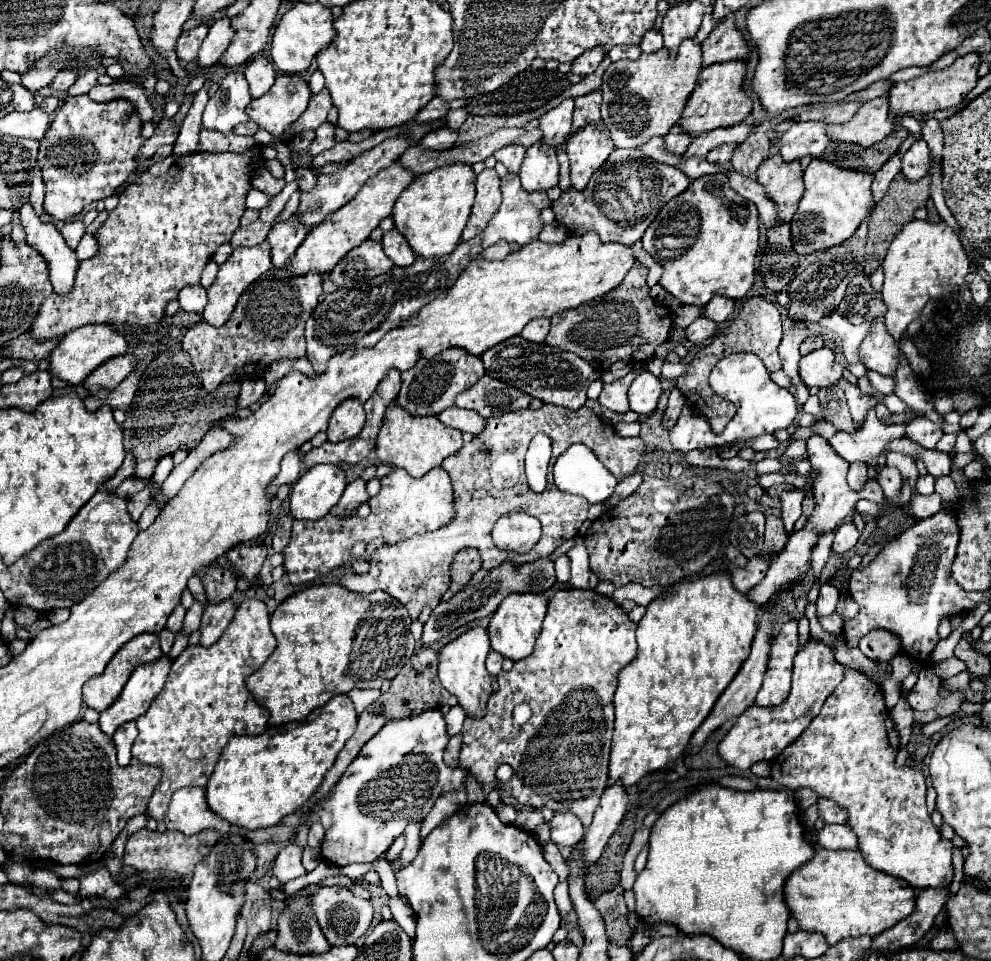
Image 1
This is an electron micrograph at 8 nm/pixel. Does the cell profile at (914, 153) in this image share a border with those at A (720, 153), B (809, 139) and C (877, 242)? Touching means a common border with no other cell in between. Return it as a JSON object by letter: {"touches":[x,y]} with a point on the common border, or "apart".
{"A":"apart","B":"apart","C":{"touches":[908,179]}}

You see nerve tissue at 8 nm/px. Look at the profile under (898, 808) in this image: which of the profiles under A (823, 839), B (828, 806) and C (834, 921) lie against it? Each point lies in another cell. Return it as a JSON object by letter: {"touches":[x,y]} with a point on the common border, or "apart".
{"A":{"touches":[854,833]},"B":{"touches":[838,805]},"C":{"touches":[883,871]}}

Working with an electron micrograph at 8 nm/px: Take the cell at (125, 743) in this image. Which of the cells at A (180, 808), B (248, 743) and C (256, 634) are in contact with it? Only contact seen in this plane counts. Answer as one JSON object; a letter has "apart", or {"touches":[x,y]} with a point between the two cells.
{"A":"apart","B":"apart","C":{"touches":[135,739]}}

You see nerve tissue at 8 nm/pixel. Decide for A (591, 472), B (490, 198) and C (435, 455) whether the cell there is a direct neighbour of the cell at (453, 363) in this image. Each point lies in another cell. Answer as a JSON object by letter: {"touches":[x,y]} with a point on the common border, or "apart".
{"A":"apart","B":"apart","C":{"touches":[410,414]}}

